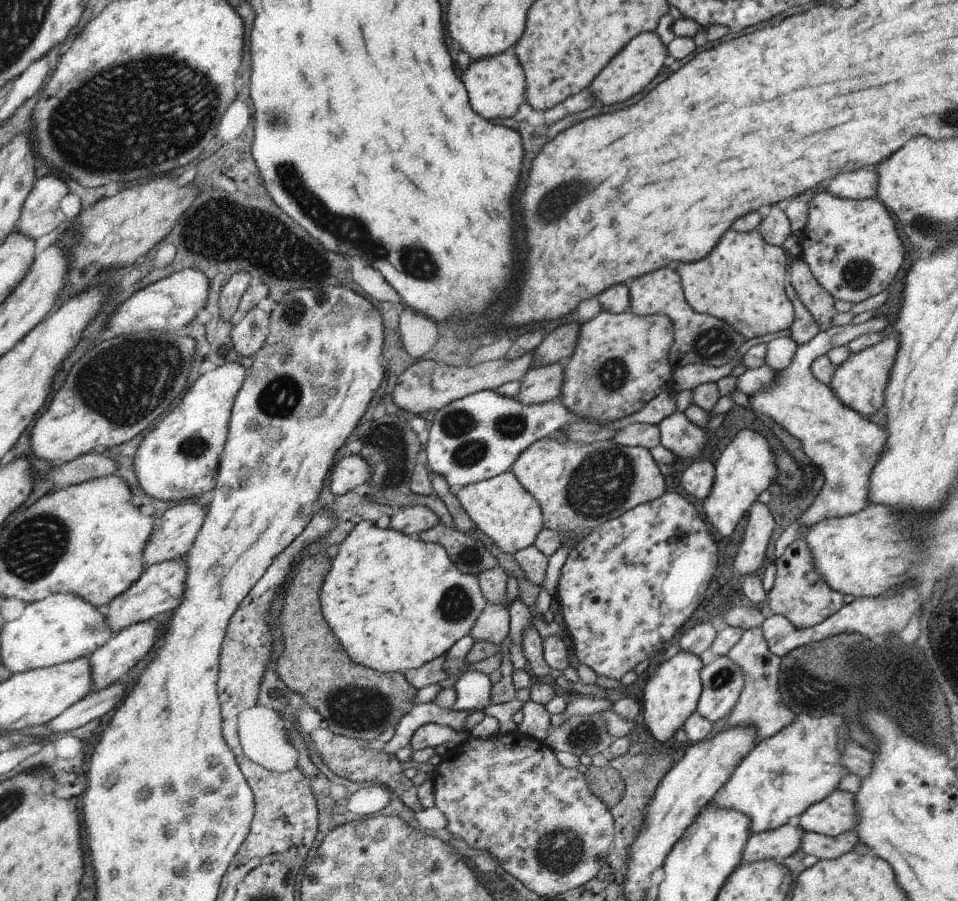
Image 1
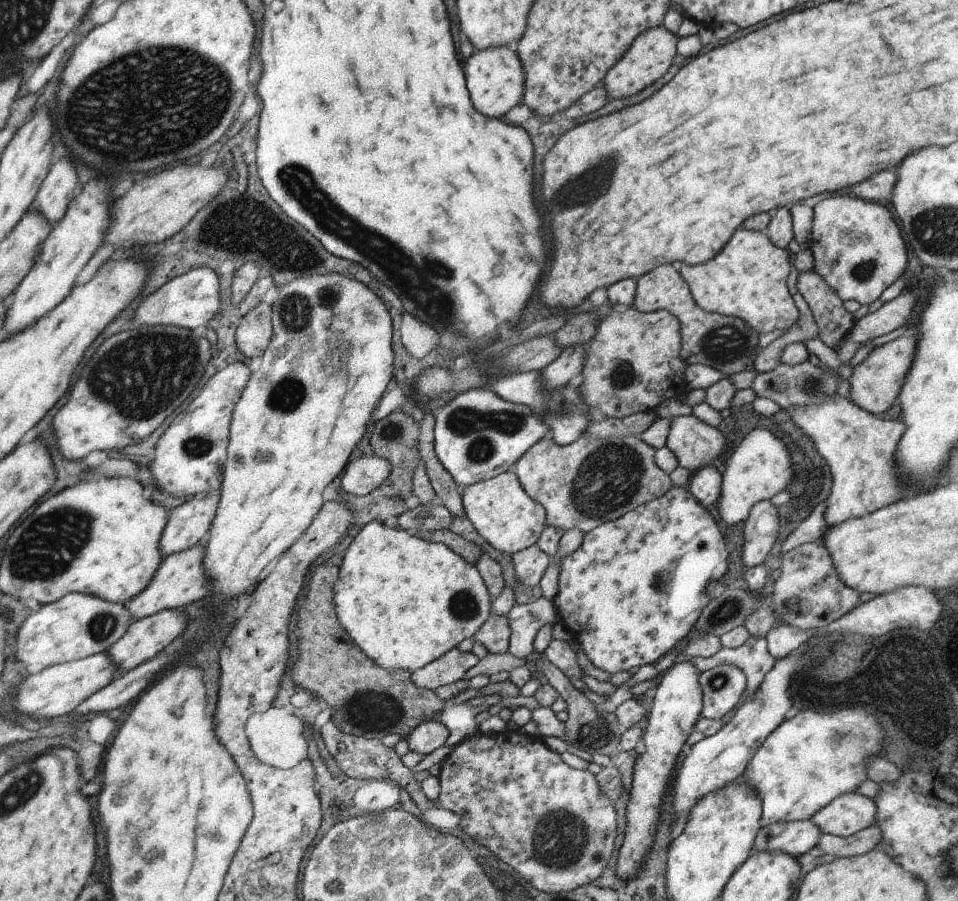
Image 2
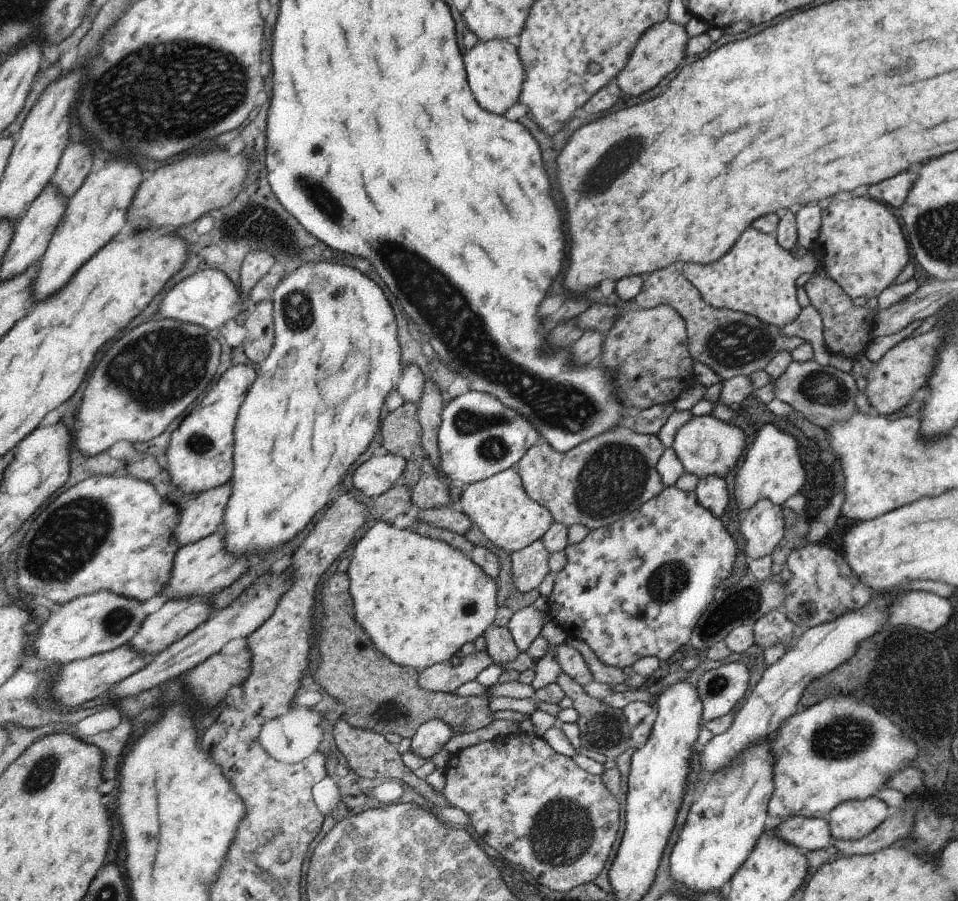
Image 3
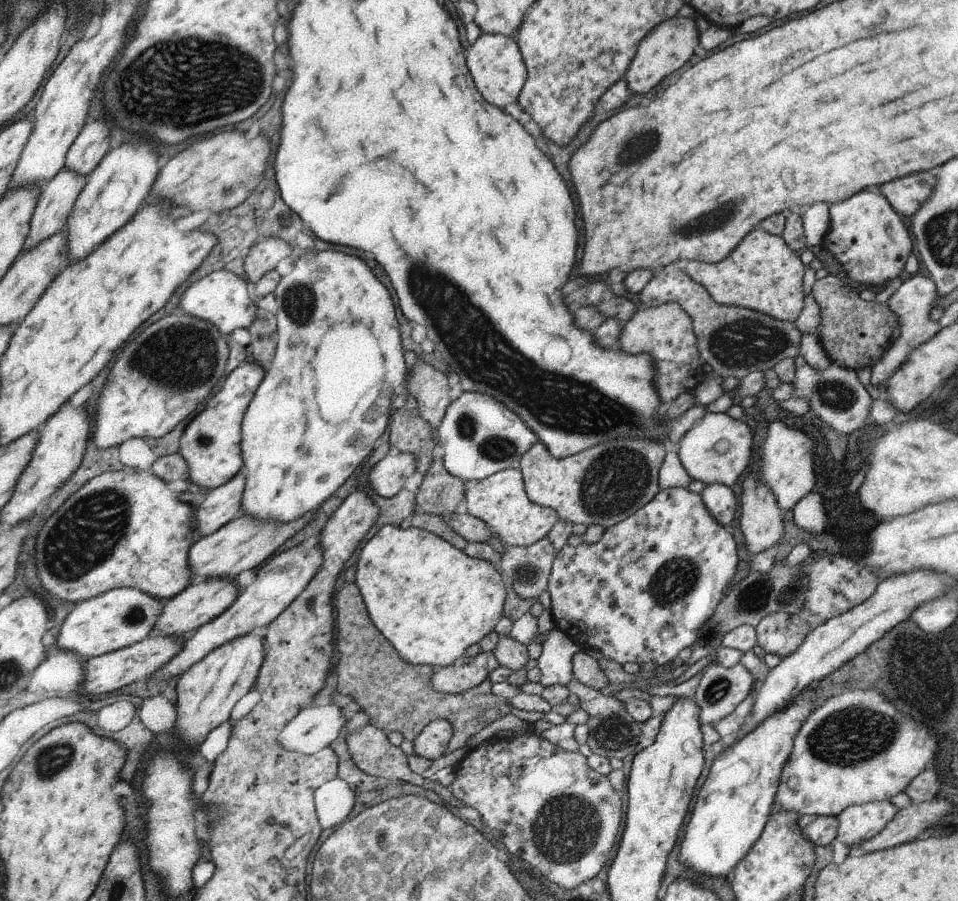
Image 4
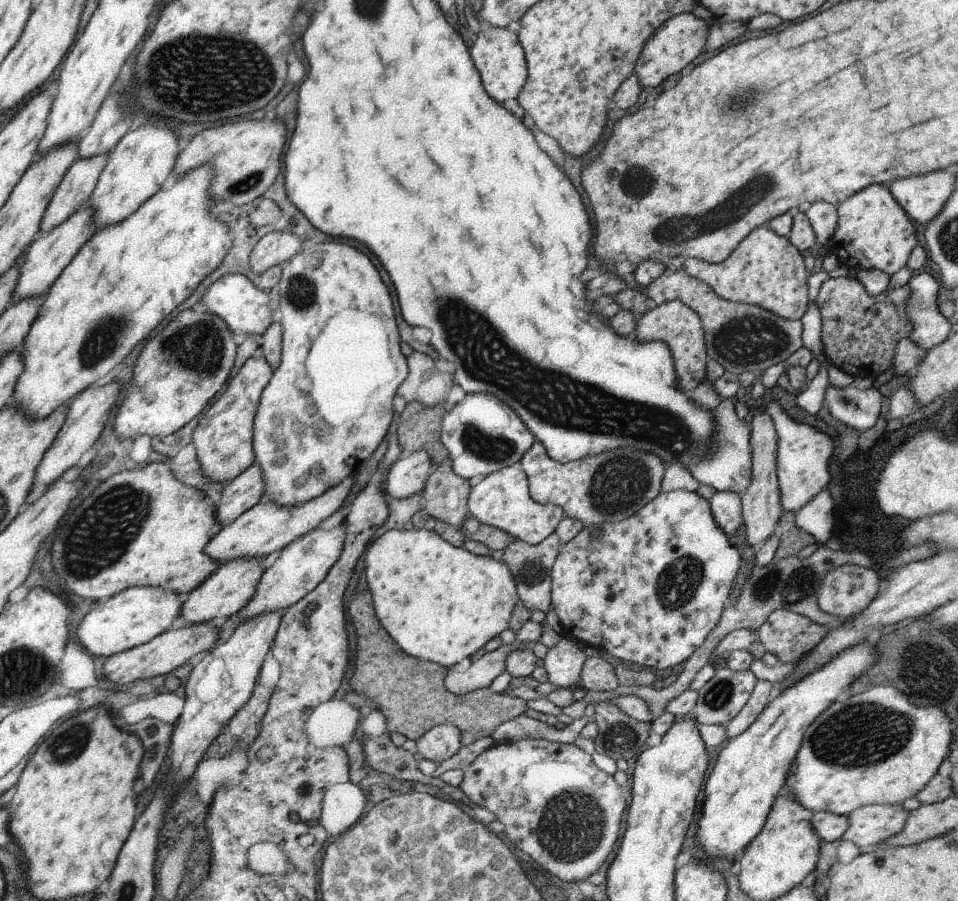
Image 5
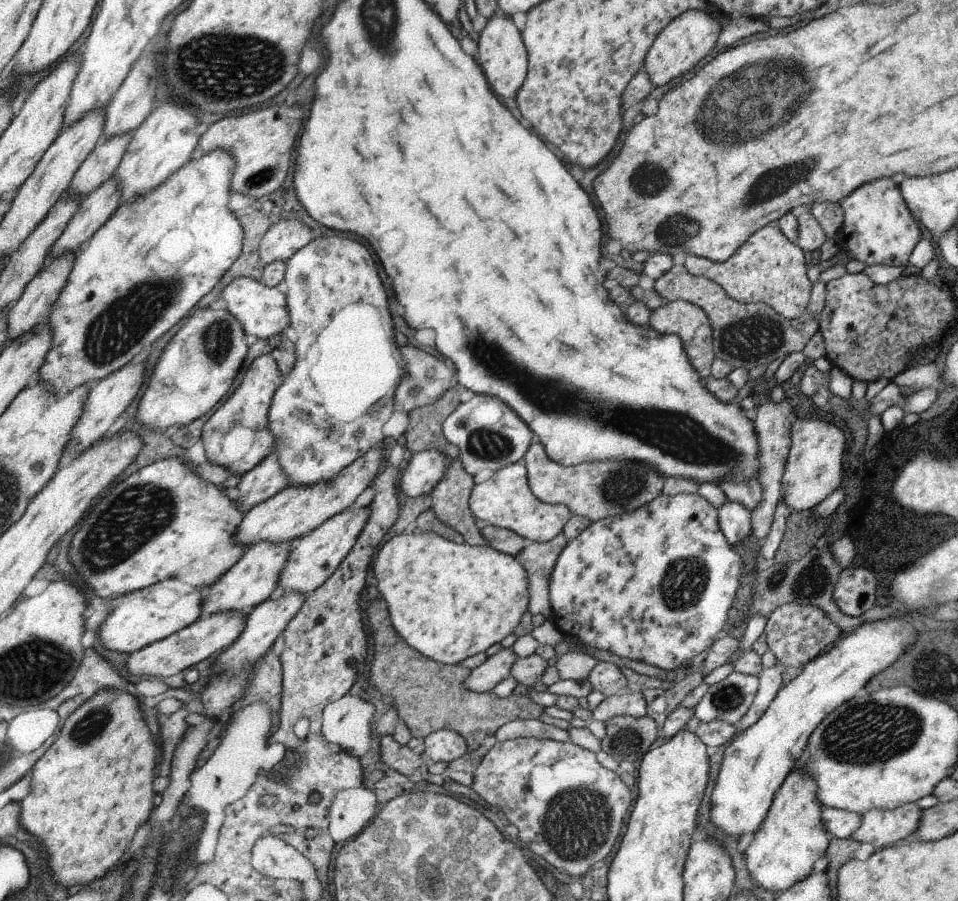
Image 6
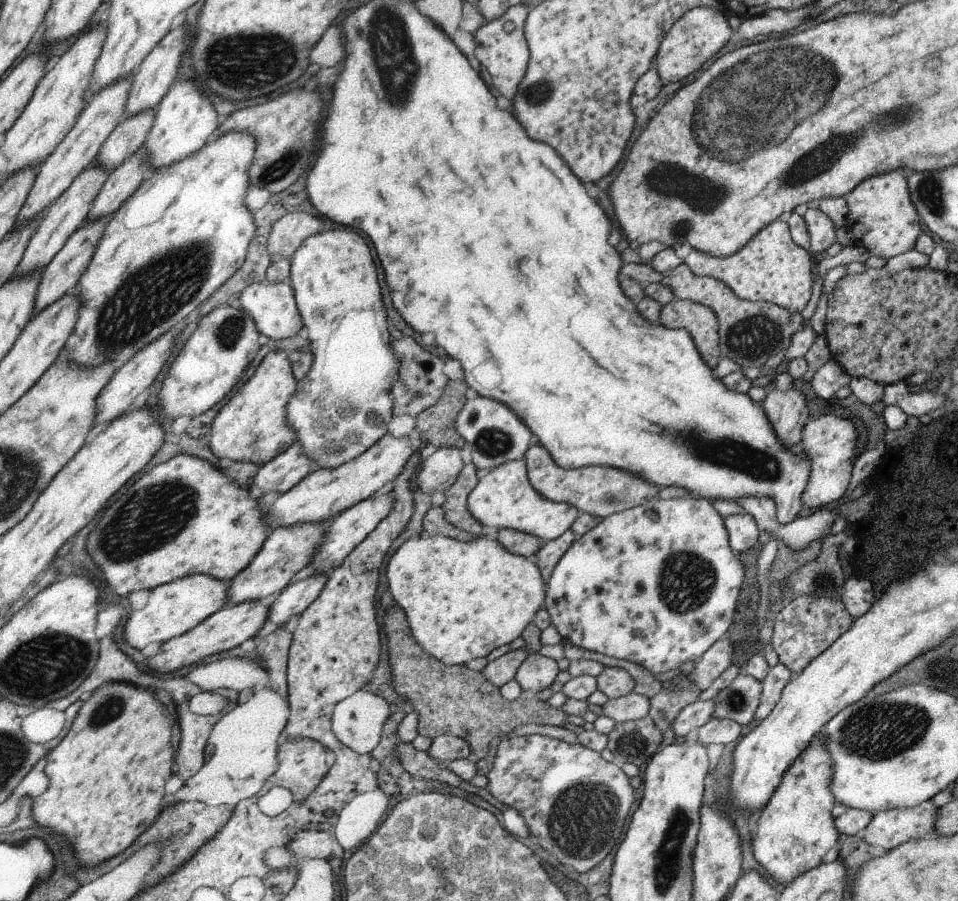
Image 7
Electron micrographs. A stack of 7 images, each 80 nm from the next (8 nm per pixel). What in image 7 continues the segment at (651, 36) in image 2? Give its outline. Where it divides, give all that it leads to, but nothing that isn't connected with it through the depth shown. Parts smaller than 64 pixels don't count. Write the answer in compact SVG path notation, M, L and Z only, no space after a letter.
M707 6L693 8L681 16L666 33L653 61L663 82L682 80L692 72L698 72L704 62L716 56L733 35L733 29L728 25L728 17L727 12Z

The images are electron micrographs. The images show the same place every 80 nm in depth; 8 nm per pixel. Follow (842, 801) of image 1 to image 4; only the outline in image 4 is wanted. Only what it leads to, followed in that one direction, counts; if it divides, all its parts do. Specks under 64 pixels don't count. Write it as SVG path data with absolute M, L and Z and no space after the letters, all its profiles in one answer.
M872 801L849 806L837 816L837 840L850 847L860 845L882 832L898 811L898 807L891 801Z

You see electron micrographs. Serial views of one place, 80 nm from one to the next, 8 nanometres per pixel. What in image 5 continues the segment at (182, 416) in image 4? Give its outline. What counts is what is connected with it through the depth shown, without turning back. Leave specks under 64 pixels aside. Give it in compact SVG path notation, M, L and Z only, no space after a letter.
M184 310L176 318L169 320L158 333L151 335L146 348L134 371L134 377L127 383L121 400L117 406L115 430L120 437L137 437L147 434L153 436L168 436L172 432L186 426L192 418L196 418L206 404L220 392L226 384L230 370L236 358L236 342L232 340L232 330L227 322L218 315L206 310Z

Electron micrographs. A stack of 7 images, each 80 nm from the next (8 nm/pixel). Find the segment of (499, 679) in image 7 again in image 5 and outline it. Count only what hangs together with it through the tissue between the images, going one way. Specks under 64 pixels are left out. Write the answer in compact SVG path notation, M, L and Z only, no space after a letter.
M514 642L501 645L493 652L487 652L476 662L473 662L466 672L457 672L449 668L445 675L443 688L455 694L468 694L468 692L480 690L480 688L490 688L494 679L497 679L507 670L508 655L517 649L532 649L534 642Z

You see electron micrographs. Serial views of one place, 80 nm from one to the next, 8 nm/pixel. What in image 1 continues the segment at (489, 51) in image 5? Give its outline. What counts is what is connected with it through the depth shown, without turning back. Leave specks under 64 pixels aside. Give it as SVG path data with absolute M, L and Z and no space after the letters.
M502 52L498 56L472 62L464 72L464 78L468 78L468 96L472 108L486 120L510 118L525 103L525 74L517 56L510 52Z

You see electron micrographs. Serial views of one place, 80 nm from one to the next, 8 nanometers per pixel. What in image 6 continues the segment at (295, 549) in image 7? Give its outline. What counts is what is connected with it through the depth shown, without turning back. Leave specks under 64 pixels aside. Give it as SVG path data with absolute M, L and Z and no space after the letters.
M290 539L281 543L262 541L252 545L217 583L205 589L203 616L220 611L242 612L252 606L258 606L274 596L279 586L279 580L283 577L283 570L287 565L295 540Z

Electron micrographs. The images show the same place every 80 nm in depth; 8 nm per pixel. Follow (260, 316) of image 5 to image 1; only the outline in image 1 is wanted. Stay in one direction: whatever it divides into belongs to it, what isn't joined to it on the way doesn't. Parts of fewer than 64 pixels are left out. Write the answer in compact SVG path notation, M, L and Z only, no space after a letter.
M196 268L182 270L168 278L140 289L123 302L108 322L106 336L120 336L120 334L134 334L134 332L174 332L185 333L188 324L207 308L208 294L210 294L210 280Z

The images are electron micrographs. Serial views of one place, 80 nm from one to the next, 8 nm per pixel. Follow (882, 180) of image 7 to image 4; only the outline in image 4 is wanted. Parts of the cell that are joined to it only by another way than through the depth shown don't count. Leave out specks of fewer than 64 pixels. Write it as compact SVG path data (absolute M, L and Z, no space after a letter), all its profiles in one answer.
M858 192L852 198L829 208L830 226L822 247L832 252L844 271L867 288L881 290L893 278L904 276L905 264L914 248L913 240L900 213L881 192Z

